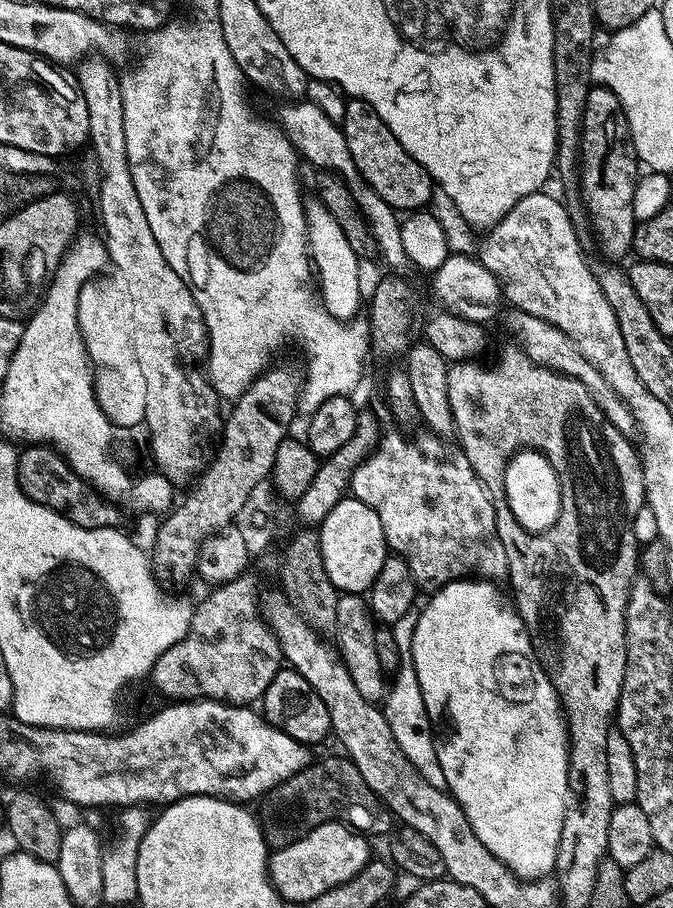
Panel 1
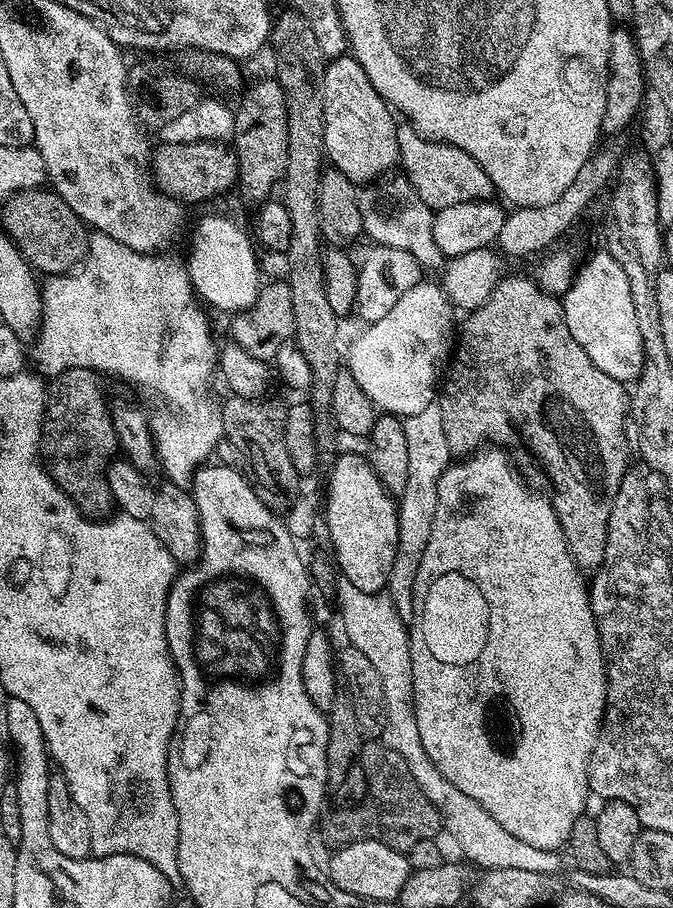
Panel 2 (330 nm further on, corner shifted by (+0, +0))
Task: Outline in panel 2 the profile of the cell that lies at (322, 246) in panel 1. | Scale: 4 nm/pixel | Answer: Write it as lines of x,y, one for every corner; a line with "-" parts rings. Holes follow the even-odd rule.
418,283
408,291
408,332
400,328
395,320
395,315
388,315
380,321
369,323
365,332
346,348
346,371
354,374
354,380
362,390
366,390
366,396
370,398
381,413
392,413
399,418
407,418
426,410
437,399
438,385
446,372
446,365
454,352
454,324
452,328
452,313
454,307
444,294
444,289
439,283

